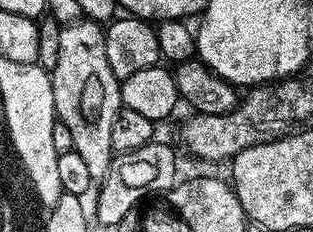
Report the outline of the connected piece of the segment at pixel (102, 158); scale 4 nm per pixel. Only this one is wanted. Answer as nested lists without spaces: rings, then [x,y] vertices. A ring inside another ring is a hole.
[[[80,19],[58,31],[59,50],[55,53],[55,66],[49,69],[53,103],[59,101],[55,116],[69,127],[72,150],[85,159],[89,175],[93,179],[102,179],[113,156],[109,139],[113,132],[113,119],[117,119],[121,108],[121,82],[109,68],[109,59],[105,59],[105,29],[100,22]]]

